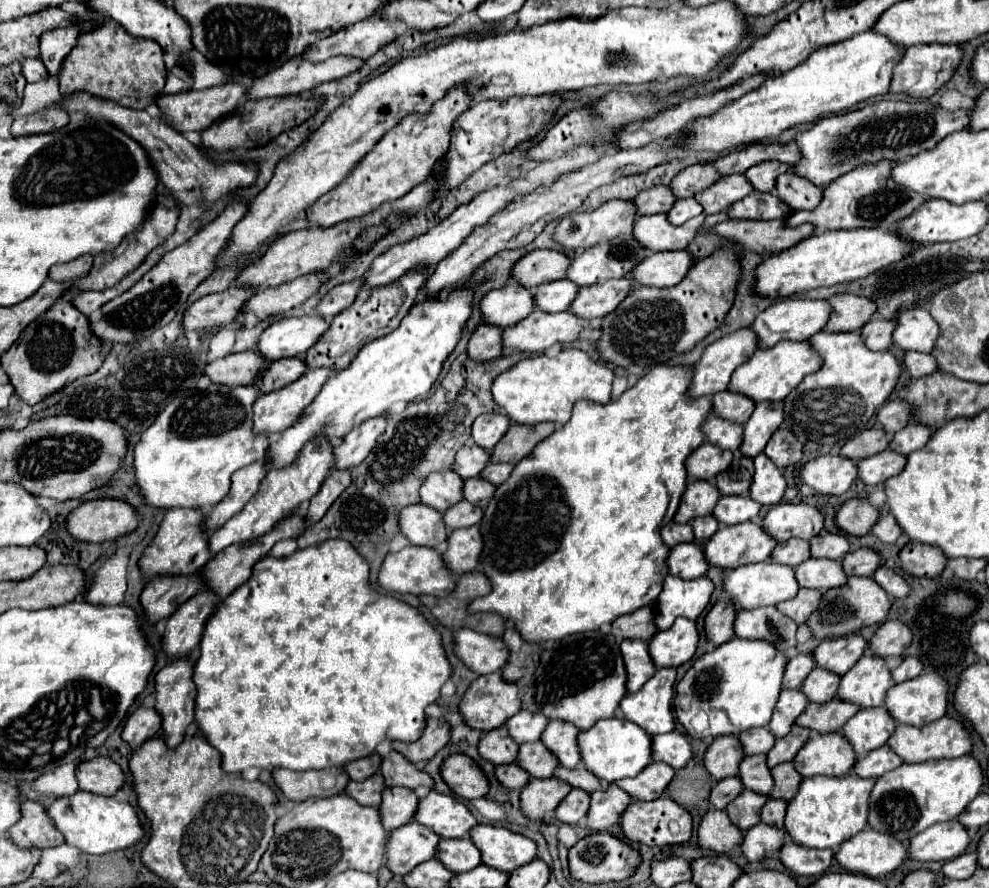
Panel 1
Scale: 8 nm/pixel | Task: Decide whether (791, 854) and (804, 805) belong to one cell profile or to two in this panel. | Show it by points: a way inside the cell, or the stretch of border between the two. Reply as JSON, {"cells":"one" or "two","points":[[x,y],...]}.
{"cells":"two","points":[[787,834],[790,835],[790,838],[792,838],[792,840],[796,844],[799,844],[800,846],[805,846],[806,848],[837,849]]}

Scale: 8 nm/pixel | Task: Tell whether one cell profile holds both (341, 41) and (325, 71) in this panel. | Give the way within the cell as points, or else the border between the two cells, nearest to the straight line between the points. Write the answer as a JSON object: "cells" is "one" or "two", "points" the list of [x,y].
{"cells":"two","points":[[301,57],[301,59],[313,63],[324,62],[324,60],[327,60],[328,58],[340,56],[352,57],[353,59],[360,59],[364,61]]}

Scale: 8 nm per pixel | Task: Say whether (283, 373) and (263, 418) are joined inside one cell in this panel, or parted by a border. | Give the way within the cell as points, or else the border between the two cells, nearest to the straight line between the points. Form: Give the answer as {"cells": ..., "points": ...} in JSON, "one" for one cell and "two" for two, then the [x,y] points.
{"cells":"two","points":[[261,393],[273,392],[295,382],[307,372],[307,369]]}

